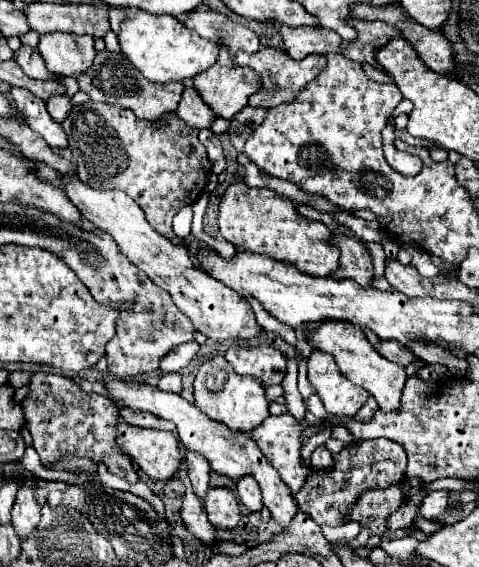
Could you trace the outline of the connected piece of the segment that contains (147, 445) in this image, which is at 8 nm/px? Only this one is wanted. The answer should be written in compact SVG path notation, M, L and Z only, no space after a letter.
M119 423L115 441L117 447L129 455L151 479L165 481L177 477L183 455L173 433Z

